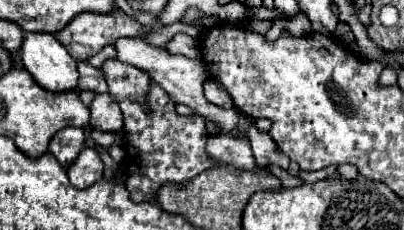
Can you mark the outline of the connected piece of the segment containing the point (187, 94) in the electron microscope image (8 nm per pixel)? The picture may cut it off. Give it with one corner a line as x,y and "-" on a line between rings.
122,38
122,40
118,40
114,46
116,46
116,52
118,52
118,60
128,62
128,64
132,64
132,66
136,66
136,68
146,70
148,76
150,76
156,84
160,84
176,104
186,104
186,106
190,106
192,110
196,110
196,114
218,122
218,106
210,104
210,102
204,98
204,92
202,92
202,84
204,84
204,80
208,78
206,64
204,64
202,58
190,60
190,58
186,58
186,56
174,56
174,54
170,54
170,52
164,50
164,48
156,48
156,46
150,46
150,44
142,42
142,38

